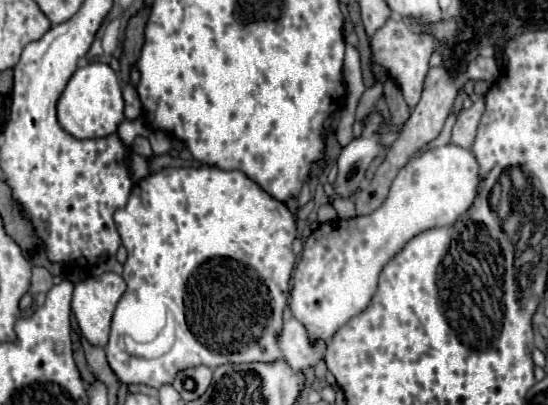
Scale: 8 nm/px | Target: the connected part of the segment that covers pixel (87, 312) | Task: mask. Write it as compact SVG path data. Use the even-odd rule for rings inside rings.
M105 272L101 276L95 278L87 278L83 282L79 282L73 290L73 302L71 302L71 310L79 322L81 332L85 334L85 338L93 344L93 346L107 346L109 340L109 326L111 326L111 318L115 312L117 302L121 300L121 296L125 294L127 286L125 280L115 274L115 272Z

